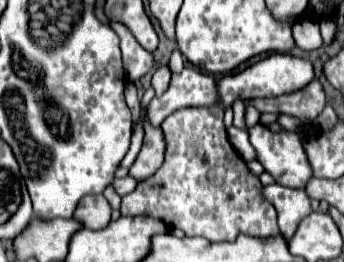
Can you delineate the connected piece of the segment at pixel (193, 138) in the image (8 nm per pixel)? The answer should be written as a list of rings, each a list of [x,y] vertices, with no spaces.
[[[220,106],[172,112],[162,122],[168,144],[166,160],[154,176],[142,180],[128,196],[122,196],[122,216],[152,216],[168,228],[180,228],[186,236],[202,236],[210,242],[232,242],[238,234],[276,236],[276,210],[262,198],[258,176],[250,174],[246,162],[228,142],[222,116],[224,108]]]

